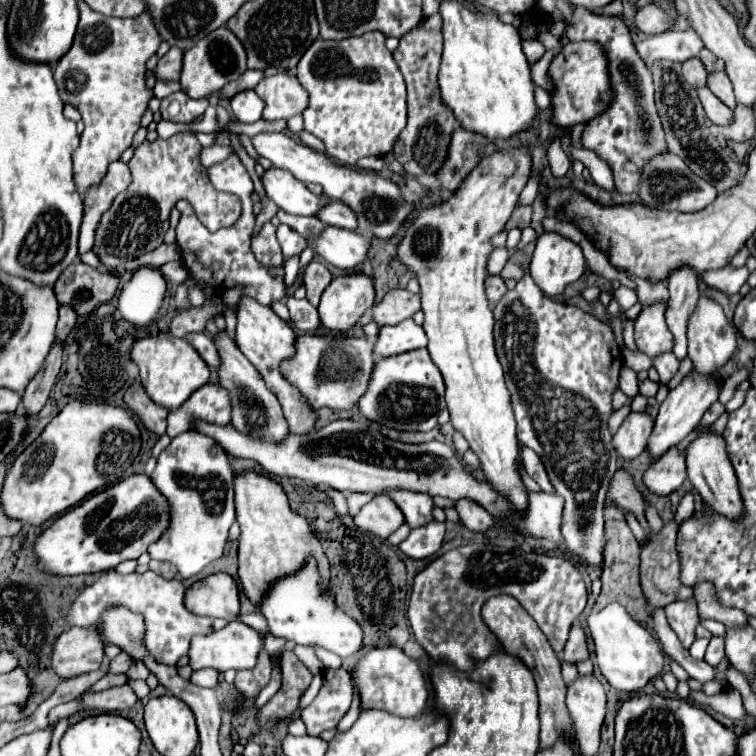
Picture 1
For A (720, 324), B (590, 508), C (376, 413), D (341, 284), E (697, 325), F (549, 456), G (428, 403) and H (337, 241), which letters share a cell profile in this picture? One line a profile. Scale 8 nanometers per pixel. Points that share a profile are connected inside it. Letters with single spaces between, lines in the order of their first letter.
A E
B F
C G
D
H

